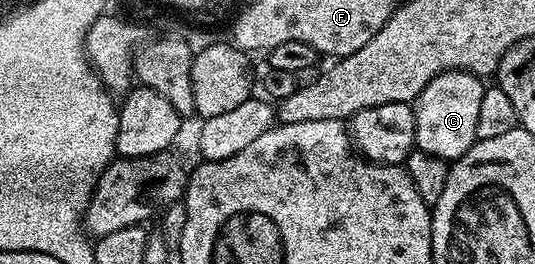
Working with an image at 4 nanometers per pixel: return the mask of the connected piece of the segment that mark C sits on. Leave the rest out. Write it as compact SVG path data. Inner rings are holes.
M445 71L433 77L413 102L415 147L448 161L460 159L477 141L477 113L485 83L471 71Z

